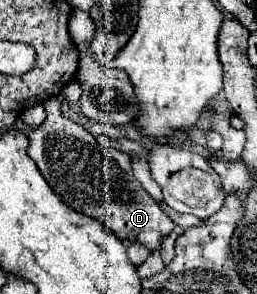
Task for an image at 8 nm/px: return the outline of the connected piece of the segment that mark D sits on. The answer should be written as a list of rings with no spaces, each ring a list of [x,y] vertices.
[[[60,105],[48,107],[44,123],[30,131],[28,137],[28,155],[34,159],[36,167],[56,195],[60,195],[60,199],[72,209],[94,219],[102,219],[106,229],[110,229],[116,237],[138,239],[154,251],[174,229],[172,219],[160,211],[158,203],[134,179],[130,157],[116,149],[102,147],[88,129],[66,119]]]

